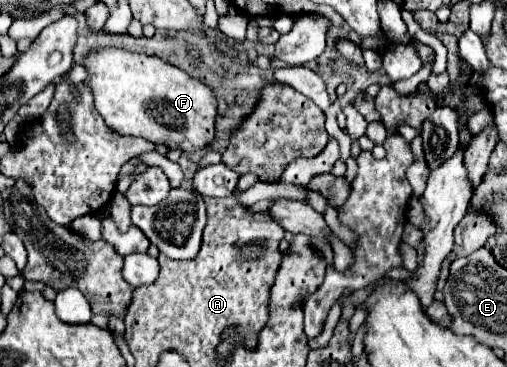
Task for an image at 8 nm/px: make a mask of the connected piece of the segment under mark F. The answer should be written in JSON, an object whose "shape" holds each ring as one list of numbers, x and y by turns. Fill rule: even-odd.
{"shape":[[107,47,91,53,85,61,91,79,85,81,95,97,95,107,119,135,135,135,169,149,193,153,205,149,215,137,217,99,199,79,189,77,175,65,145,53]]}

